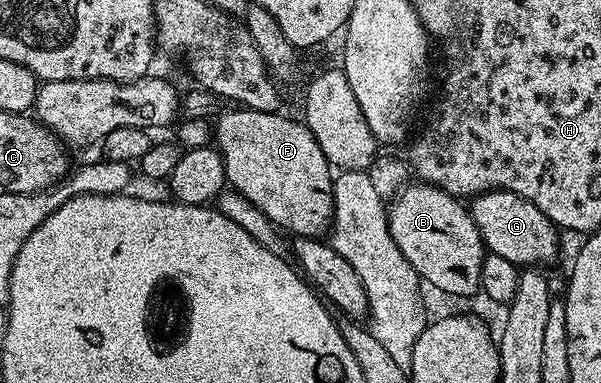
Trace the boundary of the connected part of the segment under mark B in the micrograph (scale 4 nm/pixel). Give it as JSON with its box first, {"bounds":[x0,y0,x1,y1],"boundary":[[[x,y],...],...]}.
{"bounds":[387,182,486,296],"boundary":[[[412,182],[401,188],[399,196],[391,201],[387,213],[390,234],[398,244],[398,250],[405,255],[406,261],[425,285],[433,284],[448,296],[472,296],[480,292],[486,249],[484,239],[478,234],[478,226],[463,199],[451,196],[446,190],[432,184]]]}

